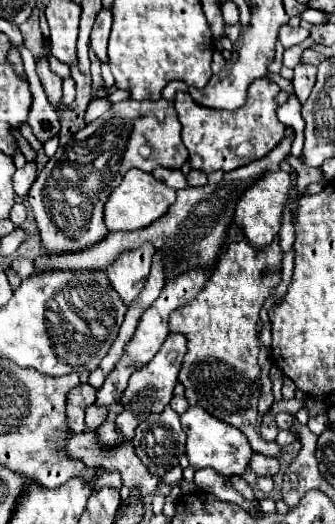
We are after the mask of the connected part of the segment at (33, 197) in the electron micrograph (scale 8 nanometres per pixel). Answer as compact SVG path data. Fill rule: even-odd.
M126 99L114 103L104 117L88 123L68 145L60 147L30 187L26 197L34 211L42 245L50 249L50 253L64 253L98 243L108 233L102 221L104 203L112 189L120 185L128 169L136 167L142 171L152 171L158 165L180 169L186 159L188 151L180 139L180 121L172 101ZM102 141L104 155L98 147ZM98 157L104 157L104 163L98 163L96 167L94 161Z

